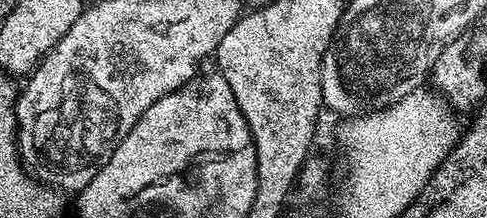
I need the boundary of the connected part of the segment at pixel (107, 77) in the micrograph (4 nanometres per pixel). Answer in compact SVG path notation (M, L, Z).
M76 19L76 23L68 27L68 35L64 35L29 74L26 89L24 85L16 102L18 152L27 173L35 181L59 191L77 191L92 183L100 167L112 159L112 151L120 147L124 135L136 127L140 115L144 115L152 103L198 76L203 68L202 60L215 56L218 44L228 33L227 29L202 29L202 23L196 23L194 29L186 29L186 33L180 29L180 23L178 29L174 29L174 23L172 29L168 27L168 19L164 23L160 23L160 19L156 21L156 47L90 47L90 27L84 21Z

